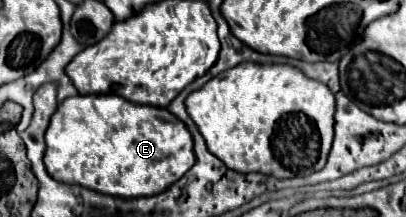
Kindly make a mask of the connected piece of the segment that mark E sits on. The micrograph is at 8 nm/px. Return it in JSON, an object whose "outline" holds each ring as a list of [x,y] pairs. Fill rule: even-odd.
{"outline":[[[75,95],[61,101],[47,127],[45,143],[45,167],[53,179],[119,197],[157,195],[187,173],[195,163],[193,137],[181,119],[173,117],[167,109],[137,105],[117,95]]]}

